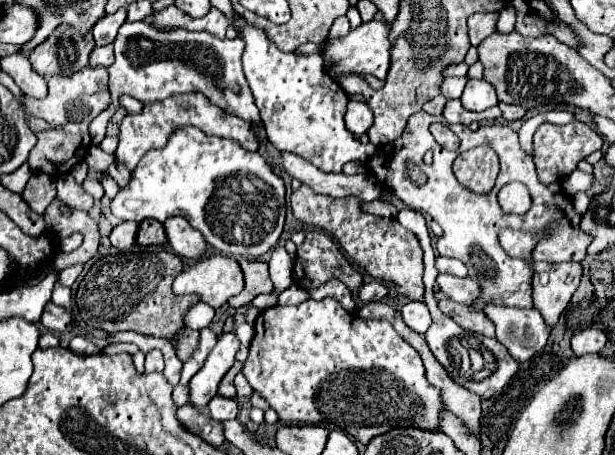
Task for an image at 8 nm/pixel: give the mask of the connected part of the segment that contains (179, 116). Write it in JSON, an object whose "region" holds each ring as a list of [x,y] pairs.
{"region":[[[176,94],[176,96],[170,96],[162,102],[146,104],[140,114],[128,114],[120,124],[120,142],[118,142],[118,148],[116,148],[114,156],[116,156],[118,162],[122,162],[132,172],[138,166],[140,158],[148,150],[156,150],[160,146],[166,146],[168,138],[180,126],[196,126],[208,136],[232,138],[246,150],[256,150],[258,148],[258,140],[256,140],[256,136],[252,132],[252,126],[248,122],[244,122],[236,116],[230,116],[224,110],[220,110],[218,106],[210,104],[204,94]]]}

